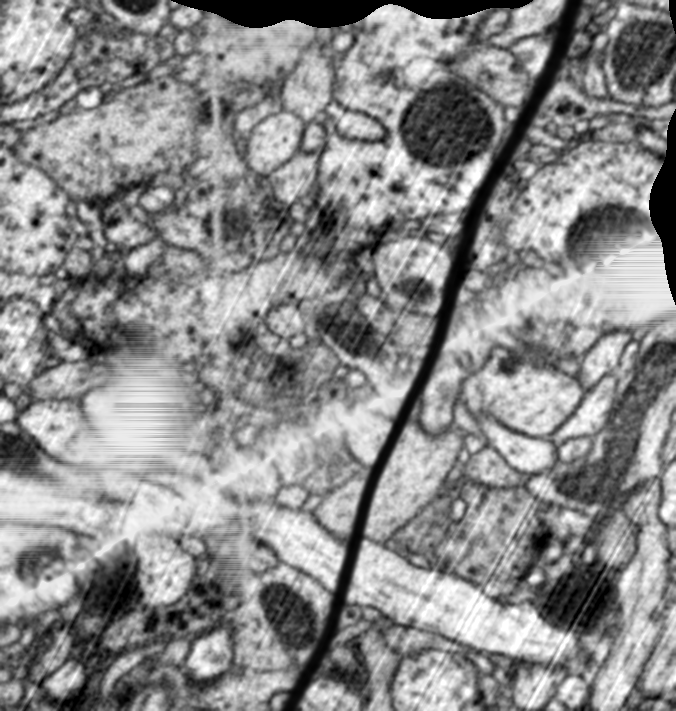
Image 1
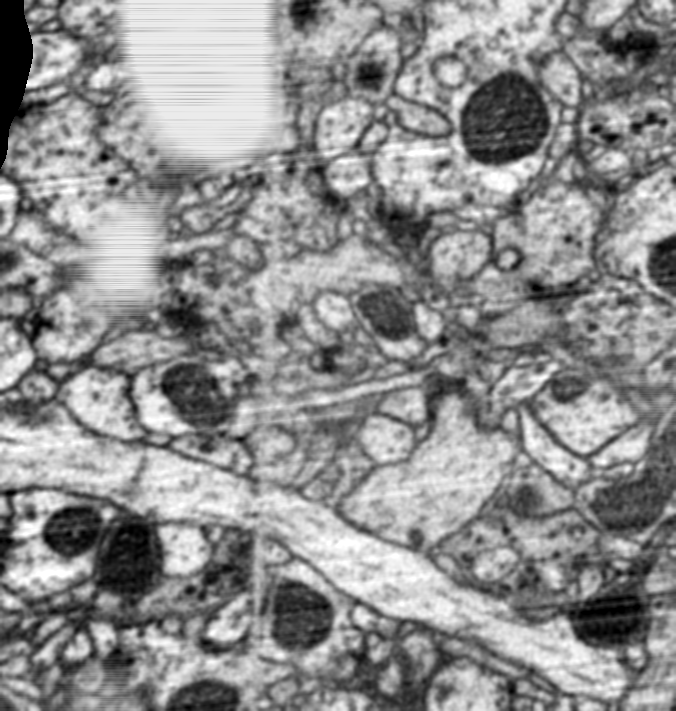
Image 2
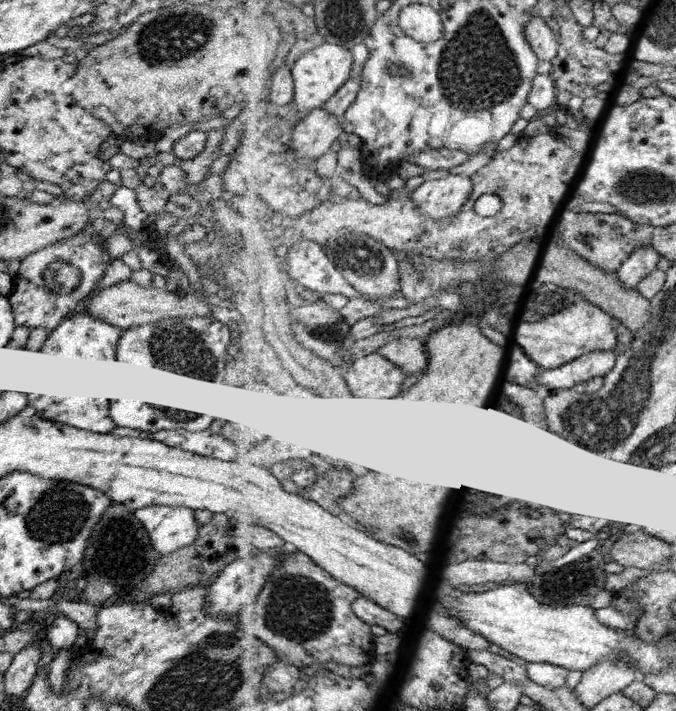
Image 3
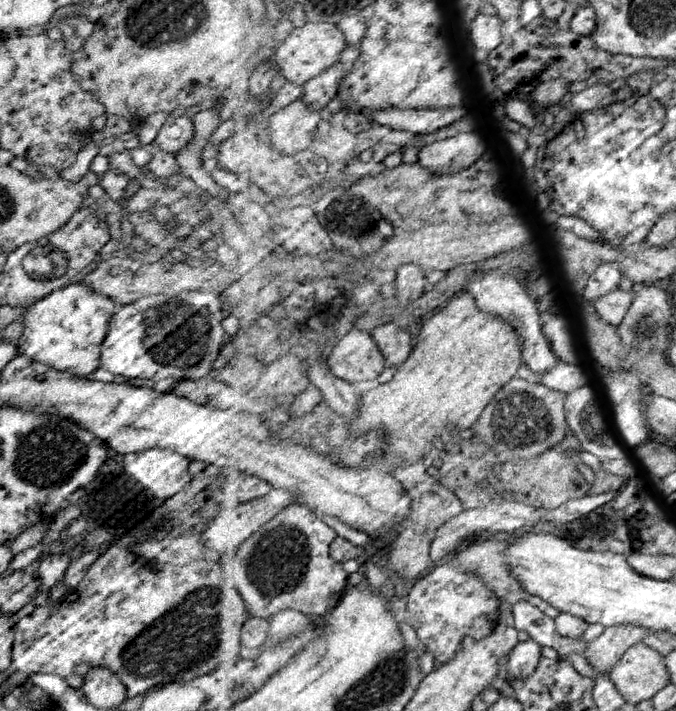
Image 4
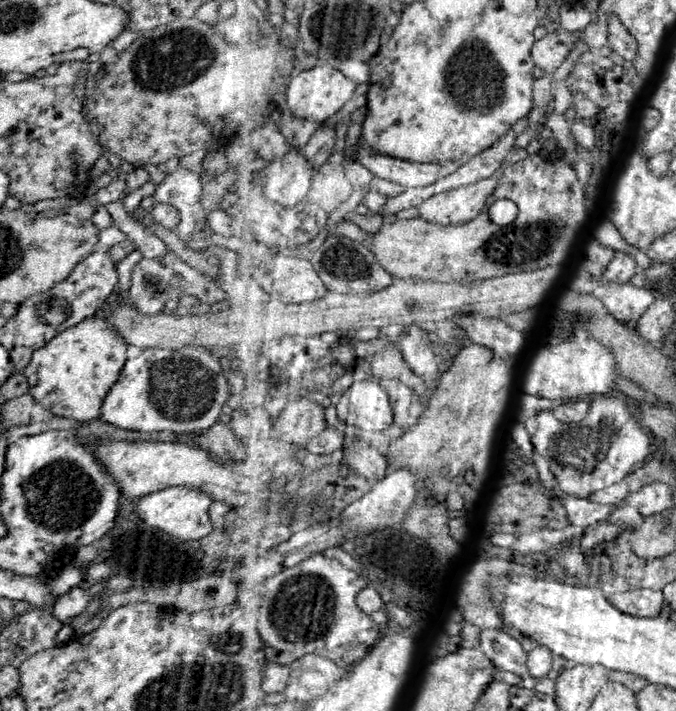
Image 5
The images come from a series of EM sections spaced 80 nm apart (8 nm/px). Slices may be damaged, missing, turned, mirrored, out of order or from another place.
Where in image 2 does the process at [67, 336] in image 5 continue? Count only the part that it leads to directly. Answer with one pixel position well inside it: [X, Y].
[98, 399]

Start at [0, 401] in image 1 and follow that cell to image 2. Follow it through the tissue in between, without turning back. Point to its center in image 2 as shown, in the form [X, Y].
[36, 385]

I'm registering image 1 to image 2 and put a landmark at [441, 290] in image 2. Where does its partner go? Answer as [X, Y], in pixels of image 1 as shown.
[397, 297]

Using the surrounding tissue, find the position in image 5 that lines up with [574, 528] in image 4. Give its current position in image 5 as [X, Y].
[547, 559]

